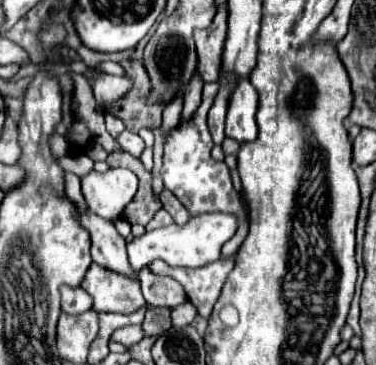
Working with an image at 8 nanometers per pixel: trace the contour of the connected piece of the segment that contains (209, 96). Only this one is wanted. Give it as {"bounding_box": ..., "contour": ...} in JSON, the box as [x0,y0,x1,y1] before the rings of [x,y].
{"bounding_box":[163,82,249,258],"contour":[[[207,82],[203,86],[203,100],[199,108],[193,112],[193,116],[187,122],[179,122],[173,130],[167,132],[165,156],[163,156],[163,180],[165,180],[165,188],[171,190],[181,200],[181,204],[189,210],[191,216],[199,216],[205,212],[227,212],[237,216],[237,224],[239,224],[237,232],[229,242],[223,244],[223,250],[221,250],[221,258],[229,258],[239,250],[241,242],[245,240],[249,224],[247,224],[241,196],[235,192],[231,184],[229,168],[225,166],[225,162],[217,162],[211,158],[213,140],[207,128],[207,112],[217,96],[217,90],[219,90],[217,82]]]}

